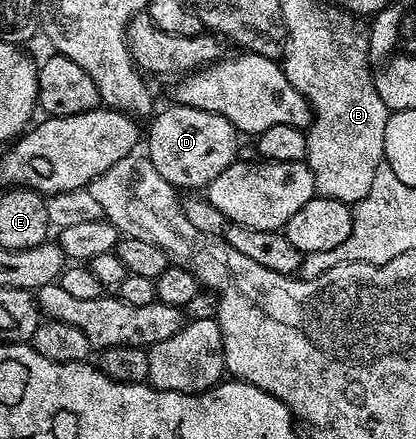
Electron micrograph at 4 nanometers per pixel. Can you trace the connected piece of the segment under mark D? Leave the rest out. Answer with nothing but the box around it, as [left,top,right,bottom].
[144,104,240,192]

